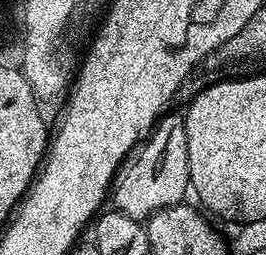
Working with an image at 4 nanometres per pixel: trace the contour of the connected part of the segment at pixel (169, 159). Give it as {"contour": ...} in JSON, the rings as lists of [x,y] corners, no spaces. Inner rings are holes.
{"contour":[[[181,113],[169,114],[149,131],[147,142],[145,139],[127,154],[114,176],[112,206],[124,216],[145,220],[158,210],[179,205],[191,189],[186,120]]]}

